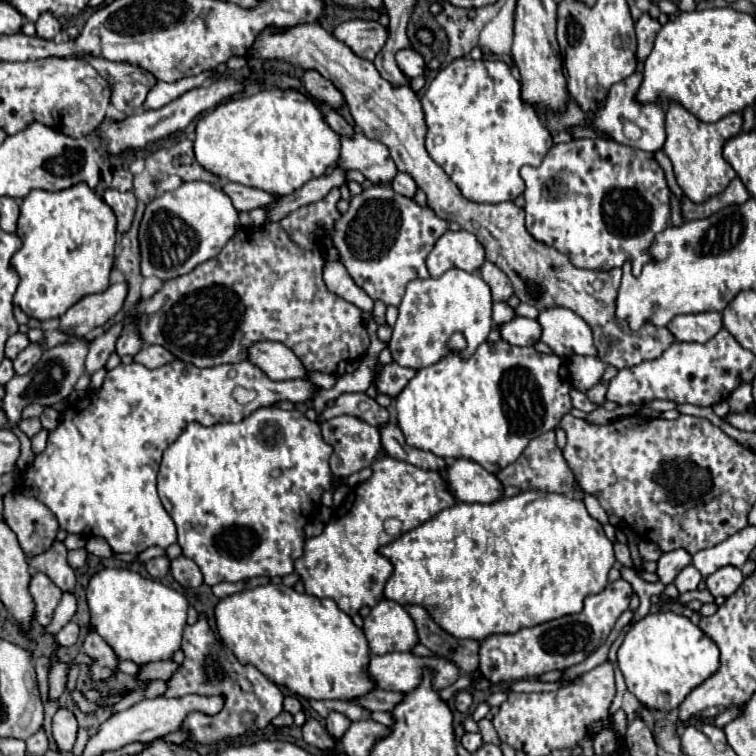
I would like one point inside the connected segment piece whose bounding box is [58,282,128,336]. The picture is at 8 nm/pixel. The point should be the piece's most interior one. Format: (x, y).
(95, 310)

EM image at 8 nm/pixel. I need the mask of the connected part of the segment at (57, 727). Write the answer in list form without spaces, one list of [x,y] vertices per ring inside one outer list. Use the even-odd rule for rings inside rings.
[[[60,708],[52,720],[52,736],[54,736],[60,752],[70,752],[74,748],[76,732],[78,732],[76,716],[68,708]]]

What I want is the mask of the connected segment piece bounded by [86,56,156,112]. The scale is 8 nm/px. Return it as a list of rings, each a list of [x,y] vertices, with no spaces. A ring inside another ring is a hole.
[[[88,56],[86,62],[92,64],[100,76],[112,82],[110,100],[122,112],[130,112],[132,108],[142,106],[148,90],[156,84],[156,78],[152,74],[140,70],[130,62],[108,62],[104,58],[92,58],[92,56]],[[142,80],[148,80],[148,84],[144,84]]]

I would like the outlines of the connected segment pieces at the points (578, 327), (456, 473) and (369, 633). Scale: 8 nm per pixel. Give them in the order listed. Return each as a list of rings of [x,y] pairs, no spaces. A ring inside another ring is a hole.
[[[544,308],[538,314],[538,324],[542,326],[540,340],[546,342],[558,356],[570,358],[572,354],[596,356],[596,346],[592,342],[590,326],[568,308]]]
[[[456,460],[446,468],[446,482],[454,496],[462,502],[498,502],[504,494],[502,482],[496,474],[484,470],[472,460]]]
[[[382,600],[364,618],[364,634],[372,654],[408,652],[420,640],[410,614],[396,602]]]

